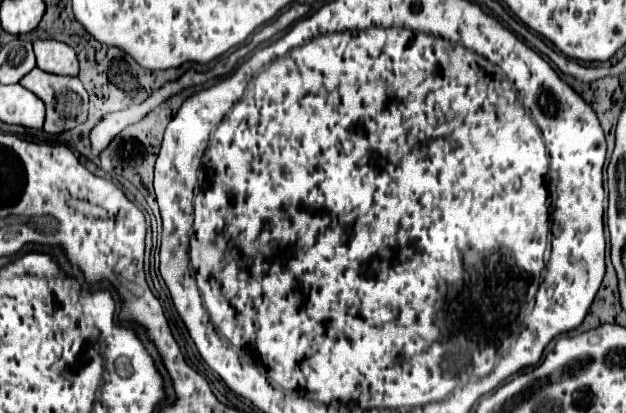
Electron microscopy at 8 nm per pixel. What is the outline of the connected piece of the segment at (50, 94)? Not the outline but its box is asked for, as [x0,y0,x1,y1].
[20,68,88,134]

